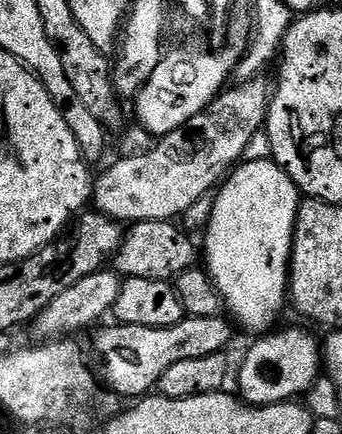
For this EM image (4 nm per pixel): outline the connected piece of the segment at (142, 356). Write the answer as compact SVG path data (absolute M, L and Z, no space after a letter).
M183 316L180 323L172 327L140 327L139 325L123 325L110 323L107 329L102 329L94 337L94 349L102 360L101 376L122 397L141 399L157 386L159 379L172 367L172 363L181 363L183 359L204 359L204 355L216 355L229 350L230 340L234 337L235 326L225 316L192 317Z

